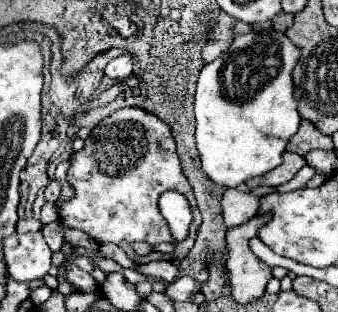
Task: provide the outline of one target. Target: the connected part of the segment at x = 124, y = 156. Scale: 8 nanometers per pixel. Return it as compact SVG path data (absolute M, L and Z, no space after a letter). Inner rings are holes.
M122 108L104 118L86 138L86 146L80 152L74 152L72 158L74 162L68 168L66 180L74 188L74 196L60 208L60 220L68 228L86 232L98 244L110 242L120 246L138 264L148 264L154 260L178 260L192 250L202 218L196 208L192 188L182 174L170 128L158 116L142 108ZM168 190L180 192L192 210L188 238L182 242L172 238L168 222L158 210L158 196ZM134 242L150 244L152 252L146 256L136 254L132 248ZM162 242L174 244L176 250L170 254L156 250L156 246Z

